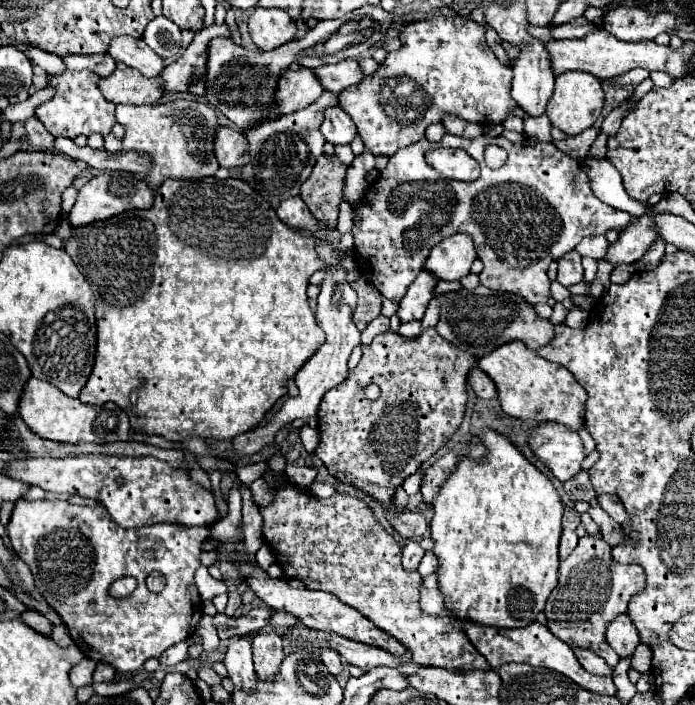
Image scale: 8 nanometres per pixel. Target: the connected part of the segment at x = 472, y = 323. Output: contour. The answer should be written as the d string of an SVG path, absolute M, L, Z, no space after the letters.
M482 285L474 291L460 289L442 295L440 321L436 327L444 339L472 353L476 359L494 351L498 345L514 339L524 341L526 345L530 345L530 349L540 349L546 343L550 343L554 337L552 321L538 317L538 313L528 301L524 301L522 297L514 297L510 293L498 293L486 289Z

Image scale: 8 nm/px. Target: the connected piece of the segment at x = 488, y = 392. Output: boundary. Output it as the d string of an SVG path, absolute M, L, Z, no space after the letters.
M474 367L468 373L468 385L474 389L476 397L480 397L480 399L494 399L496 397L496 387L492 385L492 379L478 367Z

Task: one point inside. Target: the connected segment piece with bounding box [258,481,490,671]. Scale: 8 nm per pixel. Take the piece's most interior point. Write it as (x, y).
(319, 541)

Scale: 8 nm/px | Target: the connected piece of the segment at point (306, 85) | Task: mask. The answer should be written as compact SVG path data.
M300 67L290 75L290 69L282 73L276 93L276 109L280 115L294 113L302 107L308 107L324 93L322 83L314 77L314 71Z

